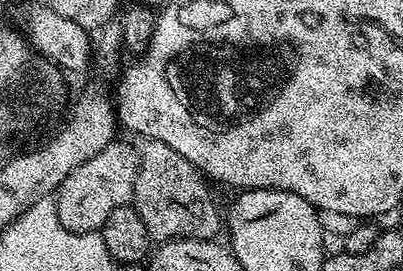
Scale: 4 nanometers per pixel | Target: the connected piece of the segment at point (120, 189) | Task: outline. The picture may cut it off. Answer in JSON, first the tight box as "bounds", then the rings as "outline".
{"bounds":[53,141,139,233],"outline":[[[116,141],[110,143],[97,157],[89,157],[54,192],[53,202],[59,224],[73,233],[99,231],[105,225],[105,217],[113,209],[128,206],[135,198],[135,182],[139,172],[139,151],[129,144]]]}

